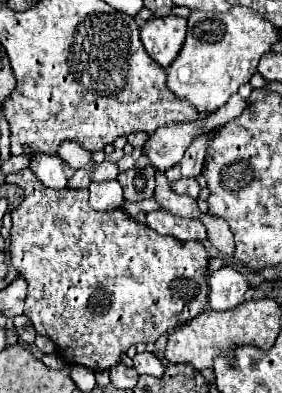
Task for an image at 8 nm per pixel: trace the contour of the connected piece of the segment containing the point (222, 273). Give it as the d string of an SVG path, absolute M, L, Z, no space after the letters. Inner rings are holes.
M230 266L212 272L208 278L208 286L210 286L208 294L210 310L232 310L234 306L244 302L248 290L246 278Z

